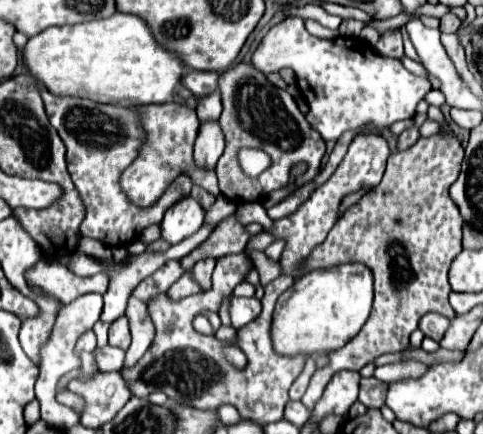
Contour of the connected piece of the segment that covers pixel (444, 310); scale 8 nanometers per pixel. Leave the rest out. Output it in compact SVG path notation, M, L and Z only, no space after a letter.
M436 133L426 139L418 139L410 149L396 151L388 157L388 165L384 171L382 181L366 193L356 205L352 205L332 227L324 243L314 247L314 251L304 259L300 271L302 275L322 267L334 267L340 263L364 263L374 275L374 307L372 315L360 329L360 333L350 339L342 349L328 353L328 367L316 371L312 375L310 387L302 397L302 403L312 411L316 401L322 397L322 391L330 377L336 371L350 369L360 371L364 365L374 361L384 353L398 353L410 347L410 333L418 327L418 321L426 313L440 313L448 319L454 319L456 313L448 303L450 285L448 285L448 269L452 259L462 251L462 215L456 203L450 199L448 189L458 179L460 163L464 159L464 149L460 147L456 135L442 135Z

